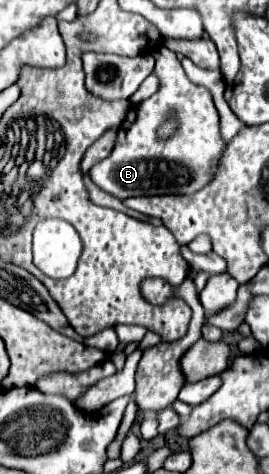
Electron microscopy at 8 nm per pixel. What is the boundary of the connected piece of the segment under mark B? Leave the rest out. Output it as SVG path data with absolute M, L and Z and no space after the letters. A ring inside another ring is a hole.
M165 45L153 49L151 55L155 57L155 73L161 81L159 91L129 109L125 123L119 127L113 153L89 171L91 181L99 189L119 199L135 195L193 195L215 179L227 149L227 141L221 137L219 111L211 93L187 79L177 55ZM171 109L181 111L179 131L172 138L159 140L157 130Z

